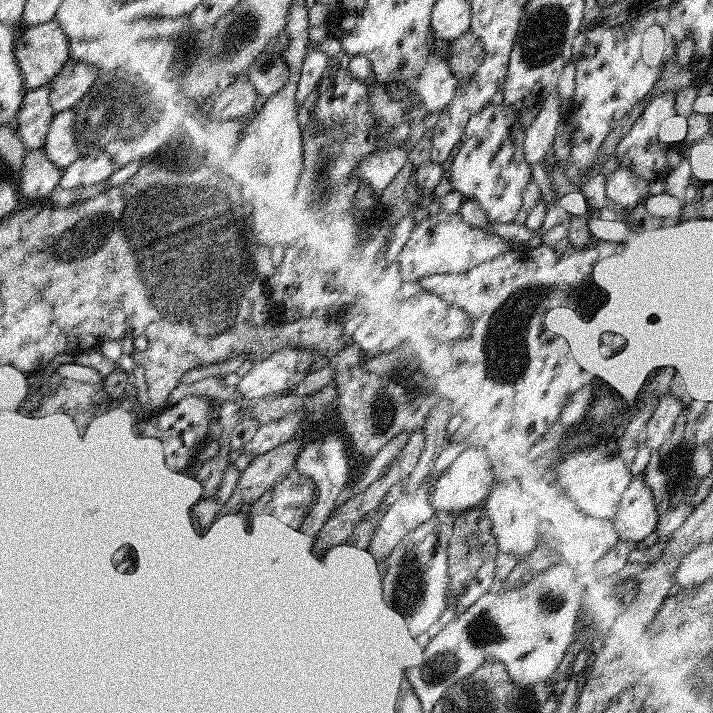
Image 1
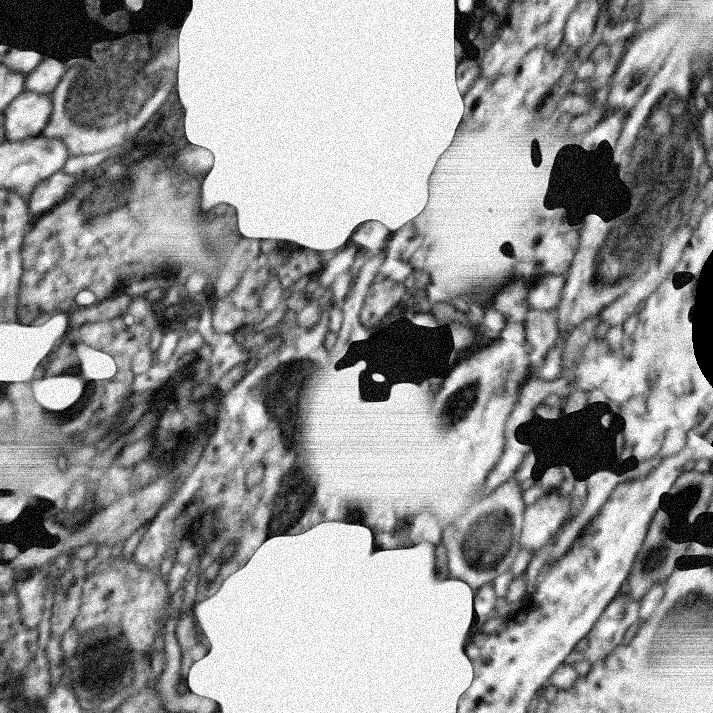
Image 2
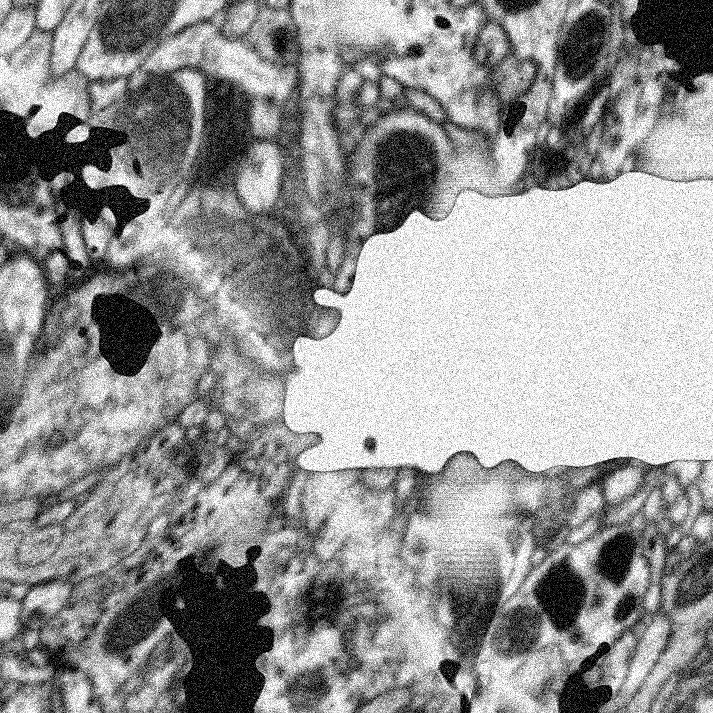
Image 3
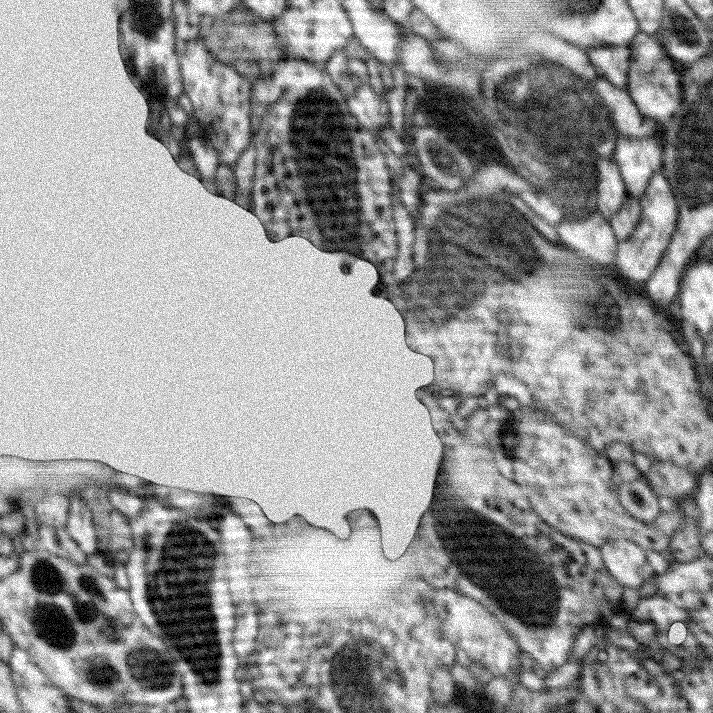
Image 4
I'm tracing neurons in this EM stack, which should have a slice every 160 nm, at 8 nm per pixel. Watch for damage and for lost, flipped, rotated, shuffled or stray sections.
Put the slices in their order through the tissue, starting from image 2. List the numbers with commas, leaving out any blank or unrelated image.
2, 4, 3, 1

